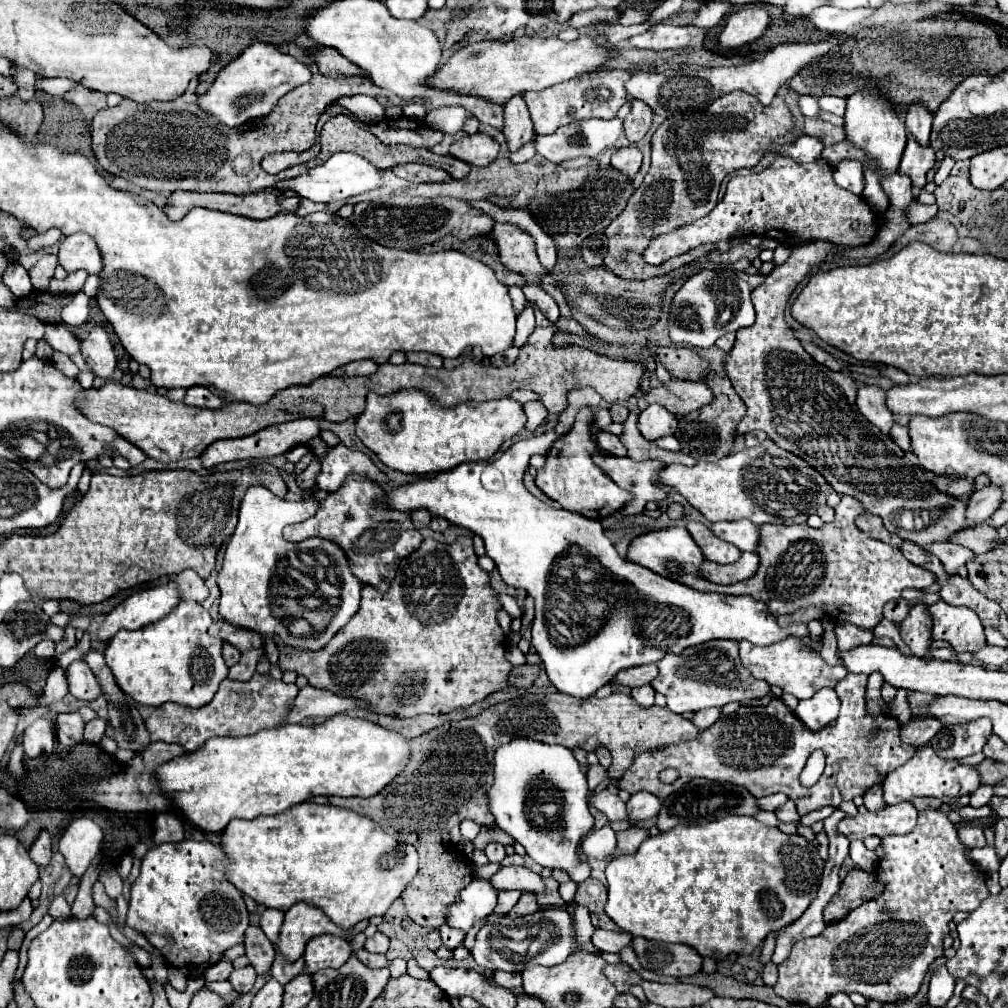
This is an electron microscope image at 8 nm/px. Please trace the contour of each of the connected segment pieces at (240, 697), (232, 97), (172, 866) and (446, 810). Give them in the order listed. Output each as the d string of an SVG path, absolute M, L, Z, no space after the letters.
M255 673L253 679L245 683L225 679L209 705L189 709L177 703L165 703L153 711L145 725L151 733L151 741L177 743L187 753L191 753L211 737L243 737L283 725L283 719L287 717L291 701L295 701L297 693L297 685L285 685L283 681L273 681L271 677L259 673Z
M253 43L237 59L233 59L215 79L211 89L199 97L199 105L229 127L243 125L249 119L259 119L271 113L277 101L291 89L307 83L311 71L305 63L281 53L273 45Z
M183 839L179 843L151 847L141 861L141 873L131 885L127 927L145 935L147 941L161 951L169 967L211 967L221 961L223 953L229 947L243 943L245 939L245 929L249 927L249 911L243 903L241 891L225 879L223 871L215 869L217 859L223 859L219 845L213 845L209 841Z
M525 693L523 697L485 709L477 717L449 721L411 739L411 759L407 767L375 797L331 797L329 801L339 807L355 809L355 813L373 819L397 841L415 845L419 853L419 871L401 899L407 915L417 925L439 929L443 925L443 909L455 901L459 889L475 879L475 865L452 846L449 829L461 825L463 819L471 819L483 827L495 825L487 791L493 785L493 753L497 747L517 737L563 745L567 749L581 747L585 751L595 751L595 747L601 745L611 751L617 779L639 753L693 739L697 733L699 729L691 725L689 719L671 713L667 707L653 705L649 709L639 709L639 705L631 701L631 695L625 693L613 693L605 699L577 699L563 693Z

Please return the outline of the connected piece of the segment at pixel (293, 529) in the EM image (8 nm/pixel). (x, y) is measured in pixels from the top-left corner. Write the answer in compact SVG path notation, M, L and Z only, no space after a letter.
M349 475L337 491L333 491L323 501L319 501L319 509L313 517L301 523L287 525L283 537L291 543L305 541L307 537L321 537L337 543L347 555L351 573L363 585L371 585L377 591L385 593L395 577L399 559L419 549L423 537L413 527L409 515L387 509L385 505L375 505L375 501L381 497L383 497L383 489L379 485L371 483L365 477Z

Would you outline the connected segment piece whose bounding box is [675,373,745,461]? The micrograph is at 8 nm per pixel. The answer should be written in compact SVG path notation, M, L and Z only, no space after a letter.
M709 373L703 381L713 391L715 399L709 405L701 407L689 415L683 415L679 419L679 429L675 431L675 437L679 439L683 453L691 455L693 459L719 461L723 455L729 455L733 445L735 445L735 427L737 427L739 419L743 419L745 407L743 407L743 401L737 397L735 389L731 387L731 381L727 377Z

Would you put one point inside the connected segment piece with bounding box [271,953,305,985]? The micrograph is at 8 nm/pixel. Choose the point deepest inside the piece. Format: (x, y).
(282, 971)

